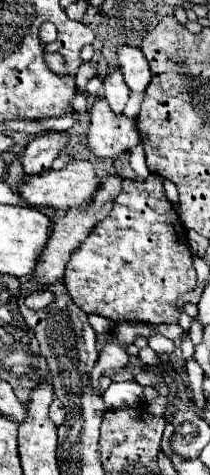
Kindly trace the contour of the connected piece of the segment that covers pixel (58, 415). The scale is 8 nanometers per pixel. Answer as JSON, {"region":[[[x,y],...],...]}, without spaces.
{"region":[[[54,398],[54,402],[50,404],[50,418],[56,426],[60,426],[64,422],[64,416],[66,416],[66,410],[62,406],[62,402],[58,398]]]}

